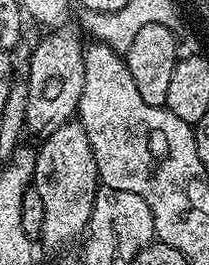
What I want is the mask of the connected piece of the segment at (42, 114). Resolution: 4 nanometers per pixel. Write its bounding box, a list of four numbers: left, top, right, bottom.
[25,26,85,138]

